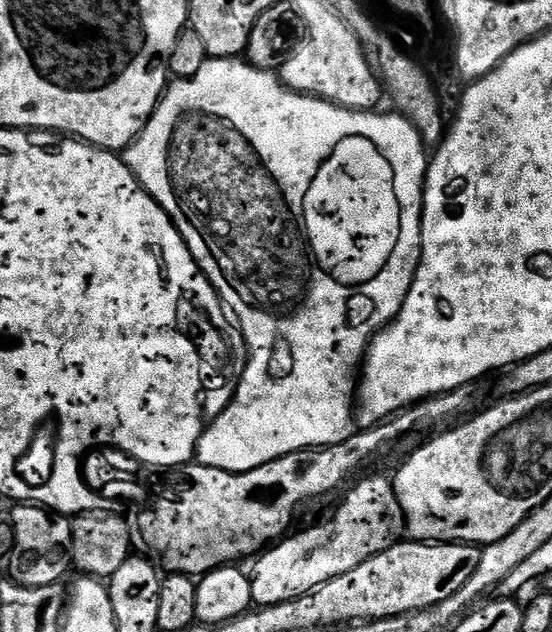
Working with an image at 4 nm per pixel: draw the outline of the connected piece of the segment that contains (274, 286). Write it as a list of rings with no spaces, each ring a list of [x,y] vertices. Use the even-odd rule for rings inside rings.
[[[209,57],[202,65],[202,69],[198,69],[198,73],[194,73],[189,79],[176,79],[169,82],[168,86],[164,89],[164,96],[160,98],[160,104],[154,109],[150,121],[142,129],[140,136],[128,147],[125,147],[122,152],[125,165],[134,173],[134,177],[138,182],[152,194],[154,201],[158,201],[158,205],[162,205],[164,212],[174,221],[178,233],[182,233],[182,237],[188,242],[188,248],[194,257],[194,261],[204,270],[204,275],[211,281],[214,289],[220,294],[220,299],[223,301],[225,308],[238,320],[240,331],[244,334],[244,344],[248,347],[249,363],[244,366],[244,375],[240,378],[240,384],[236,387],[236,394],[233,395],[232,400],[228,403],[228,409],[223,411],[217,419],[211,420],[208,426],[204,428],[204,432],[200,438],[200,444],[196,447],[195,458],[201,467],[213,467],[214,469],[222,469],[230,473],[246,473],[250,469],[258,469],[258,465],[266,465],[278,457],[289,455],[295,451],[306,451],[317,447],[331,447],[333,443],[340,443],[342,440],[347,439],[350,434],[350,428],[348,426],[353,426],[354,423],[354,396],[358,391],[358,372],[361,370],[364,362],[368,344],[371,343],[373,335],[379,335],[380,330],[388,323],[391,323],[397,311],[402,309],[402,305],[406,301],[408,290],[414,281],[416,270],[420,264],[420,222],[422,221],[422,213],[424,212],[424,177],[428,173],[428,161],[430,158],[429,152],[420,139],[420,134],[414,129],[414,125],[409,119],[405,119],[399,113],[391,113],[392,115],[376,114],[380,113],[377,113],[375,110],[351,111],[349,107],[339,107],[337,103],[330,103],[328,100],[315,95],[302,95],[298,91],[290,91],[281,83],[279,74],[275,70],[265,69],[255,62],[245,61],[240,57],[233,57],[231,59],[214,59]]]

